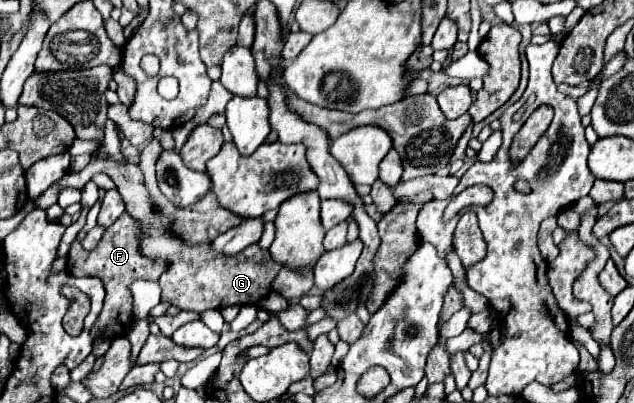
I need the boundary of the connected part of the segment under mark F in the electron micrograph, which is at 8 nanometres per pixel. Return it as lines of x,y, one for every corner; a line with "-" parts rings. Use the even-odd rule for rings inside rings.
122,213
102,235
100,243
96,249
86,251
78,241
72,243
70,253
68,253
68,273
74,277
100,277
104,287
106,287
106,305
98,317
98,323
94,323
92,337
96,339
116,339
122,337
130,331
134,317
134,297
130,291
130,285
138,279
148,279
148,281
158,281
162,275
162,269
168,267
164,259
152,259
140,253
140,241
142,241
142,229
138,227
140,223
130,215

